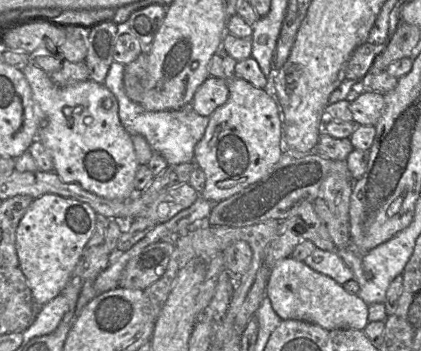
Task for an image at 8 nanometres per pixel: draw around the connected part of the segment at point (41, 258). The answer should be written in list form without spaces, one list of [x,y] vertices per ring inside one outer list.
[[[43,194],[31,202],[16,229],[16,253],[33,300],[42,307],[67,284],[97,223],[97,213],[86,203],[56,194]]]

